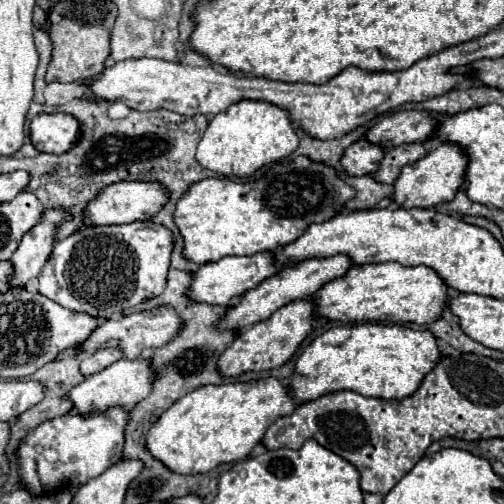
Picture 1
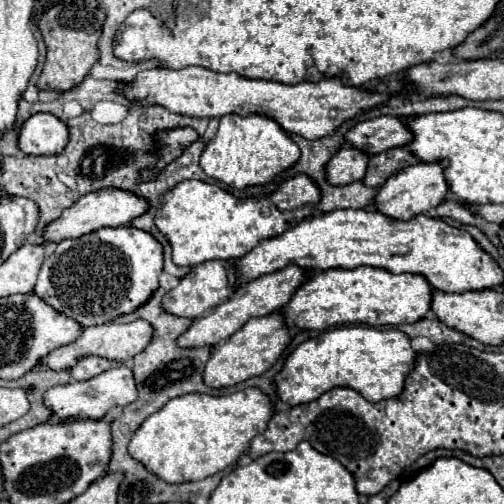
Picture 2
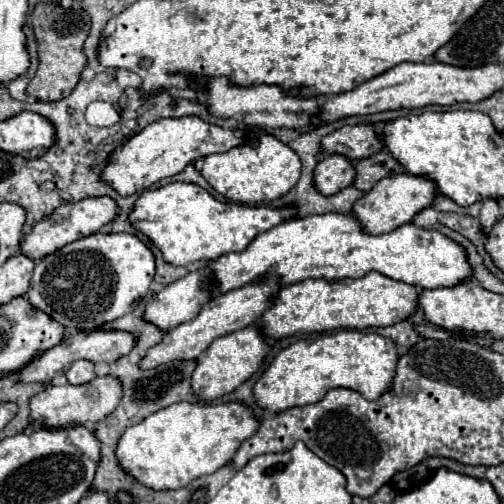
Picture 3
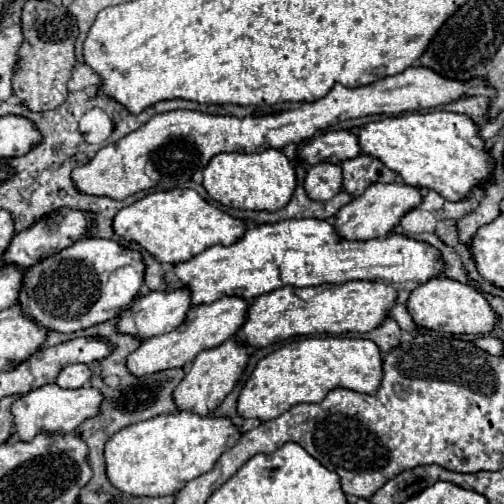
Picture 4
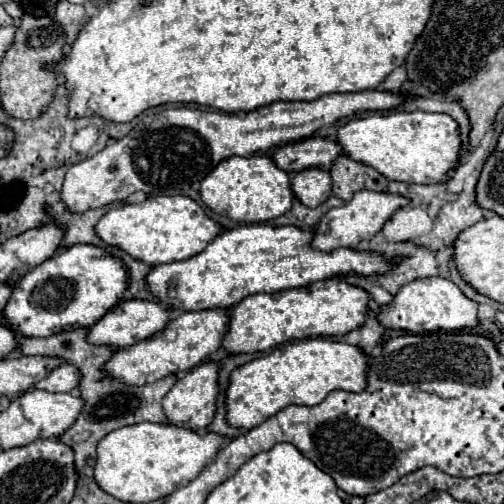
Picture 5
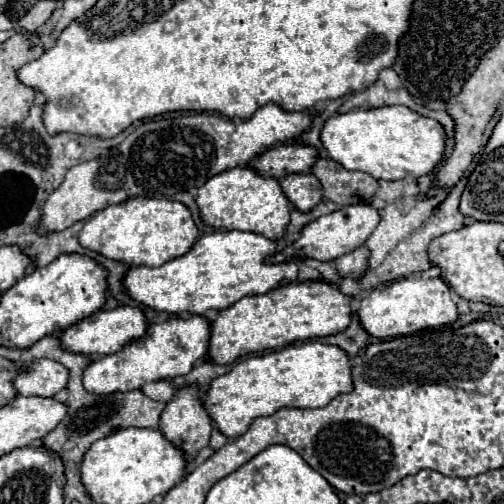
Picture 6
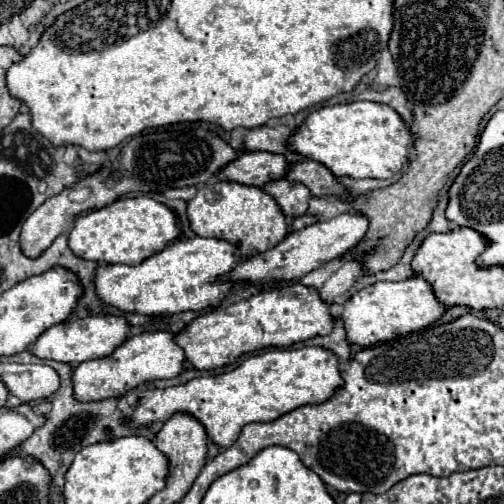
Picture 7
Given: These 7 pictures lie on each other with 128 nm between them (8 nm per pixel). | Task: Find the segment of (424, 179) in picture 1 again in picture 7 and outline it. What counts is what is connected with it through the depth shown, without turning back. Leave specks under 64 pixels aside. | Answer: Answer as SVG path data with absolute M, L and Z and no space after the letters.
M340 214L332 220L316 222L298 232L290 232L278 246L246 258L226 278L232 282L246 282L246 286L258 286L262 282L298 280L304 274L316 270L318 266L350 252L364 238L366 230L368 230L368 218L362 214Z

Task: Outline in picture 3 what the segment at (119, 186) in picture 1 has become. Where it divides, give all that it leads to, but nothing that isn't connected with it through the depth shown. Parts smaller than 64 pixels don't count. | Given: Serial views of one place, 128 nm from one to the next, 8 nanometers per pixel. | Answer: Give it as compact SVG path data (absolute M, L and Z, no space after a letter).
M96 196L96 198L84 198L84 200L78 200L78 202L62 204L50 216L40 220L32 228L30 234L24 236L20 250L26 256L32 256L32 258L48 256L48 254L60 250L64 244L70 244L70 242L74 242L74 240L78 240L82 236L90 236L90 234L98 232L100 228L104 228L106 224L114 222L118 218L118 212L120 212L120 208L110 196Z

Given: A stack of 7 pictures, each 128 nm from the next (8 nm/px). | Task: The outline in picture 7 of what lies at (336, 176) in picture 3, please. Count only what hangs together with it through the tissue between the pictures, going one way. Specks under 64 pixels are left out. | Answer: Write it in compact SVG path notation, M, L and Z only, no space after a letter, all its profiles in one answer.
M280 178L280 180L268 182L264 186L264 190L278 200L278 204L280 204L280 208L282 208L282 212L286 216L302 216L302 214L306 214L312 192L304 184Z

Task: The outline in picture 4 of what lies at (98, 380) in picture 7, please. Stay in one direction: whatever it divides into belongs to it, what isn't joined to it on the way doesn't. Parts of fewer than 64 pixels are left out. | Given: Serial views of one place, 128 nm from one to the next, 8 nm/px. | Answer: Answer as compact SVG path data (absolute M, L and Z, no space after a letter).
M224 296L210 304L192 306L188 312L188 318L184 324L180 324L176 330L148 338L142 342L142 346L128 356L128 370L134 376L148 376L152 372L168 370L168 368L182 368L190 364L202 350L214 348L228 338L232 338L244 324L248 312L248 302L240 296Z

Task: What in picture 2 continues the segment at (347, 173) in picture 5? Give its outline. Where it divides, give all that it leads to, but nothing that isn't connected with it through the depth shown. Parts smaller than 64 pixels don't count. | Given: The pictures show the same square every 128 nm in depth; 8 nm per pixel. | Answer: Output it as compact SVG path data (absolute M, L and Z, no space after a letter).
M406 146L380 152L370 158L370 166L368 166L368 172L362 182L366 186L382 186L392 174L404 170L406 166L418 164L418 162L420 160Z

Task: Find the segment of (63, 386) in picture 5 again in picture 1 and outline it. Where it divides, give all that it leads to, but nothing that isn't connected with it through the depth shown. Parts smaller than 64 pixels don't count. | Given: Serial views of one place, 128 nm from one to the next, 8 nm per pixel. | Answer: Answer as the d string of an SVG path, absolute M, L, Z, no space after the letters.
M102 348L102 350L94 352L92 356L84 358L80 364L80 370L84 372L84 376L90 376L90 374L96 374L96 372L108 368L110 364L114 364L120 358L122 358L120 348Z

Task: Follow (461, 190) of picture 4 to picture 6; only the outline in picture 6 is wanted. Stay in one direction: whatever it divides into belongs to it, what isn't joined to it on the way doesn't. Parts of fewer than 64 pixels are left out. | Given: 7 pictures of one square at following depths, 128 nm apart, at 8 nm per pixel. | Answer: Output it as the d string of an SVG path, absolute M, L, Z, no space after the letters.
M384 106L354 110L326 120L322 144L328 156L346 170L362 170L376 180L402 180L406 176L428 176L446 152L446 130L434 118L422 116L406 106Z

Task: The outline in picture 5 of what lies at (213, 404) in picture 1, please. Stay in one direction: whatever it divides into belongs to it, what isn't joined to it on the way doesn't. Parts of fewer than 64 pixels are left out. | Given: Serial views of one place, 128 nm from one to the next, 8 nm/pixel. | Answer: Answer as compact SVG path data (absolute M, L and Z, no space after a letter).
M140 422L124 426L100 440L94 478L104 492L124 502L152 502L166 498L174 490L192 482L216 458L224 440L222 434L190 430L176 424Z

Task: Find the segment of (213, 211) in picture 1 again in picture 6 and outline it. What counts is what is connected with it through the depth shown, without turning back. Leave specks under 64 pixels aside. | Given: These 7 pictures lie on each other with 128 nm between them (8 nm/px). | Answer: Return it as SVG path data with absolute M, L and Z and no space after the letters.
M130 198L122 204L98 210L80 232L80 244L94 252L126 262L130 266L162 266L184 256L198 240L198 228L190 210L182 202L156 198Z

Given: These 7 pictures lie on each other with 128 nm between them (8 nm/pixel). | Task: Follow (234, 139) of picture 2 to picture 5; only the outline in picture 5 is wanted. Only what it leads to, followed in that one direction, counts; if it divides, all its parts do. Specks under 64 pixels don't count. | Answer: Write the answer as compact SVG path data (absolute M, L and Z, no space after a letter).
M230 156L222 160L204 180L200 186L200 196L204 204L216 212L226 214L232 220L254 224L278 218L288 212L292 206L292 186L288 172L280 170L272 158L268 156Z

